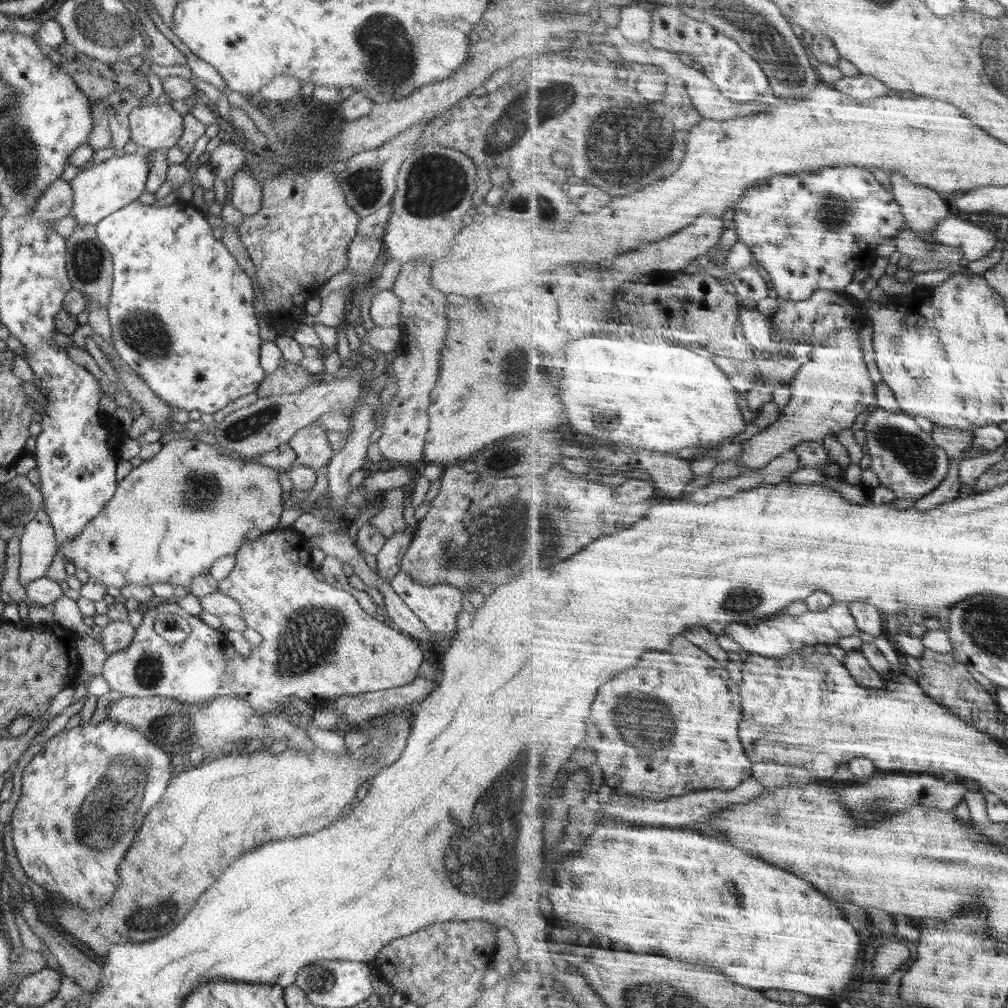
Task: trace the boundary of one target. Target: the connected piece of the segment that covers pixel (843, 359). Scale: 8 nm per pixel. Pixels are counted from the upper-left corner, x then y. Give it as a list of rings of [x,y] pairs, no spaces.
[[[853,329],[840,330],[828,340],[824,348],[838,354],[818,354],[820,366],[807,364],[791,382],[793,399],[784,409],[784,414],[776,424],[764,432],[743,443],[743,453],[736,460],[746,470],[754,472],[766,468],[770,462],[784,454],[794,451],[804,442],[824,441],[831,434],[838,434],[846,428],[852,428],[862,412],[877,402],[877,386],[870,376],[870,370],[864,361],[861,340]]]

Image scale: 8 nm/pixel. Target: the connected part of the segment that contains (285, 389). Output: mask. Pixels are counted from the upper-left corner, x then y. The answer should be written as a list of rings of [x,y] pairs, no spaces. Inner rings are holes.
[[[282,360],[273,374],[267,374],[256,393],[258,398],[266,398],[278,394],[292,394],[314,384],[311,376],[299,364],[294,365]]]

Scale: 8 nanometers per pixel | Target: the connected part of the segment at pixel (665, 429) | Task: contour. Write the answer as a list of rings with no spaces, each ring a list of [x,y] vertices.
[[[608,333],[598,335],[598,337],[599,340],[594,340],[594,342],[578,342],[576,340],[570,344],[570,356],[568,356],[570,366],[566,368],[566,376],[564,376],[564,382],[562,382],[562,402],[566,404],[566,410],[570,412],[570,431],[588,433],[604,443],[626,442],[640,449],[662,453],[675,453],[684,450],[684,448],[693,447],[708,450],[708,446],[716,448],[728,440],[732,441],[742,432],[746,432],[749,422],[746,422],[740,405],[740,400],[744,399],[745,396],[736,389],[730,376],[712,358],[706,358],[706,356],[702,355],[697,348],[676,344],[676,342],[670,342],[670,340],[664,340],[664,338],[640,340],[640,338],[632,336],[632,334]]]

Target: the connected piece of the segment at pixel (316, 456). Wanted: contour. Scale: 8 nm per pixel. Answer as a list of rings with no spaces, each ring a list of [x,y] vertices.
[[[320,423],[302,427],[290,438],[289,446],[296,454],[296,463],[316,470],[325,471],[334,456],[330,447],[326,428]]]

